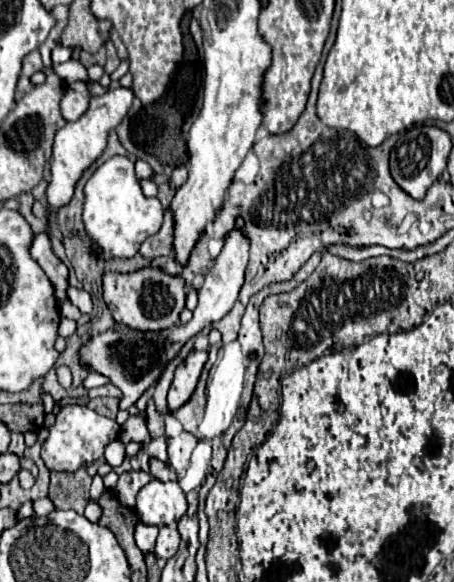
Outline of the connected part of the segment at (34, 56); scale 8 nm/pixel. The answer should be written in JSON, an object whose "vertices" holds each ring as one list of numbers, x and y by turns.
{"vertices":[[33,50,33,52,29,52,29,54,25,56,25,60,23,60,23,70,21,70,21,74,29,78,31,74,39,72,41,68,43,68,43,64,41,64,41,56,39,56,39,50]]}

